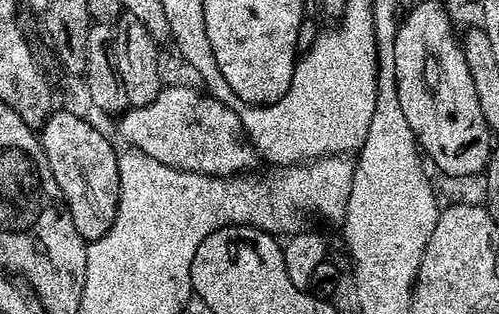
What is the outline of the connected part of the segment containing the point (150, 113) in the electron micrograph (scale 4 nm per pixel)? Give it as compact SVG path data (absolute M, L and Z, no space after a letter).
M181 84L162 87L159 98L147 106L129 108L116 121L116 131L130 149L163 162L163 166L208 176L235 176L244 173L259 157L246 142L241 119L223 102L204 91L184 88Z

